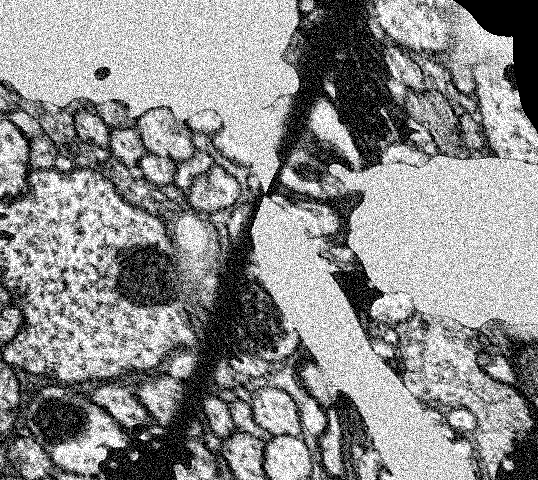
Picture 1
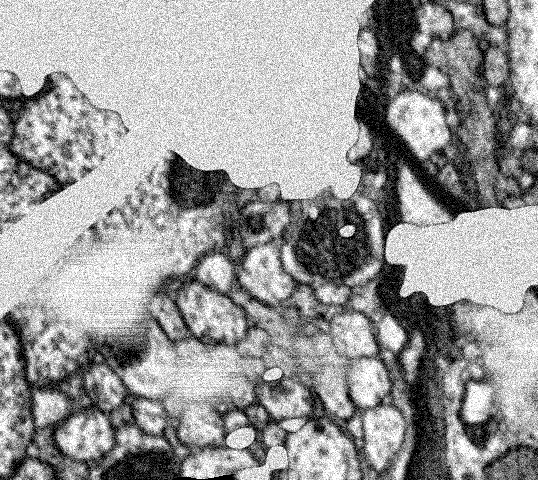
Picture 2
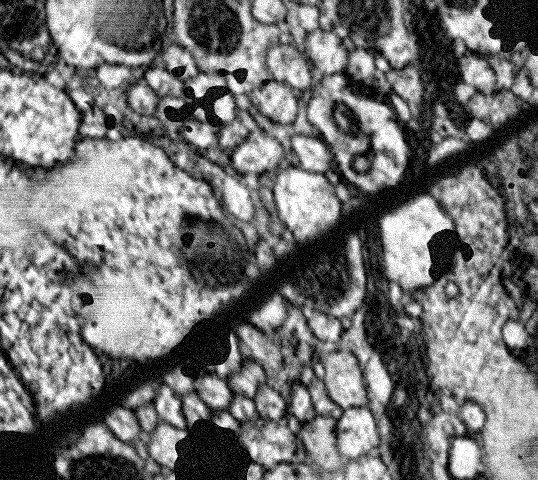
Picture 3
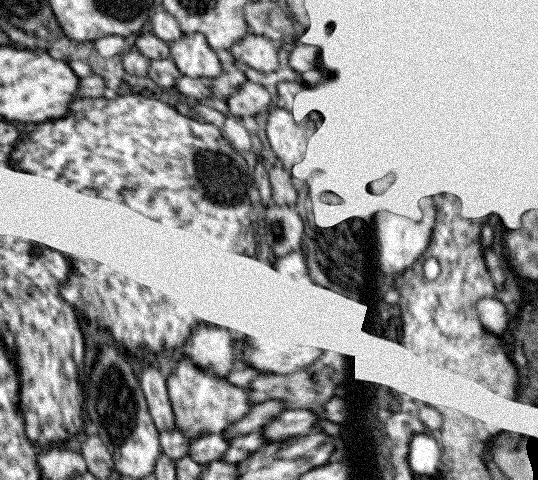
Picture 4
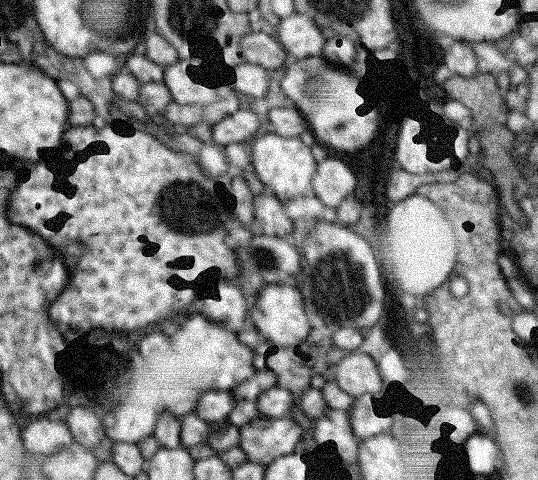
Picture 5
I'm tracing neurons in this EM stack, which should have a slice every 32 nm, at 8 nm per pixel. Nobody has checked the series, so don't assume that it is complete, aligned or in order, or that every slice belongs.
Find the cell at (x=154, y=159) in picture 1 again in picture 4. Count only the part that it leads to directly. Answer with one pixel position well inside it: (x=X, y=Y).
(x=197, y=89)

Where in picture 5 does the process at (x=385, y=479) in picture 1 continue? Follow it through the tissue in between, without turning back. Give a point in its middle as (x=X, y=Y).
(x=481, y=451)

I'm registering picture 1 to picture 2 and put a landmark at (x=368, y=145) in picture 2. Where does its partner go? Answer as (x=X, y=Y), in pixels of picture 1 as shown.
(x=336, y=226)

